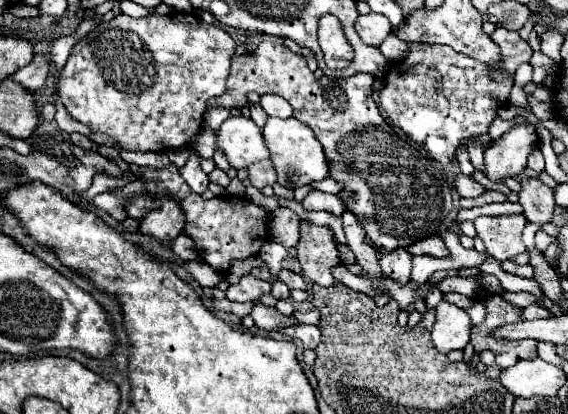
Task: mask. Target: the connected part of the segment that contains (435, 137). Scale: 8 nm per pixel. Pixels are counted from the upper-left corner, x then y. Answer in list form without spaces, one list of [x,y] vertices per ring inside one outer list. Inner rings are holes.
[[[498,26],[490,38],[500,46],[502,62],[498,64],[510,66],[510,72],[486,66],[444,44],[410,42],[406,58],[390,66],[384,88],[378,92],[380,106],[388,118],[440,164],[448,164],[454,158],[456,148],[464,138],[488,132],[496,118],[496,110],[508,100],[516,68],[532,58],[534,50],[518,36],[518,32]]]

